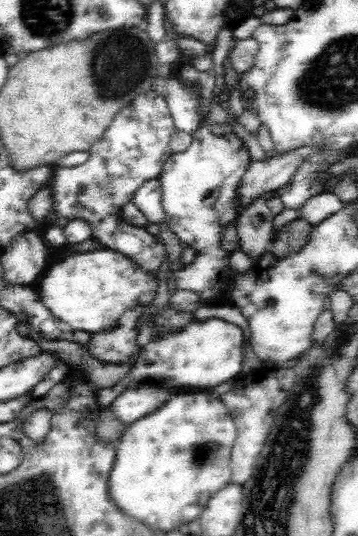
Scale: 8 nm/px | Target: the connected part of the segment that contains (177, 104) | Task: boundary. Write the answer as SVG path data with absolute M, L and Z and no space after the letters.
M156 75L150 89L166 100L170 117L178 131L191 133L196 131L198 116L198 90L184 88L174 76Z

